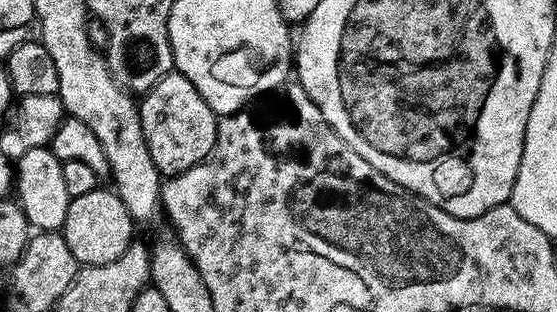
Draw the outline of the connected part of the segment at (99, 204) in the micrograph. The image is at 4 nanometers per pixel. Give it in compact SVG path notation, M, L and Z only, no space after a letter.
M99 188L70 200L68 216L64 216L60 233L64 240L68 240L72 256L76 256L82 266L99 266L112 264L112 260L120 260L120 256L124 256L130 243L135 241L134 226L135 219L131 218L118 193L110 188Z

